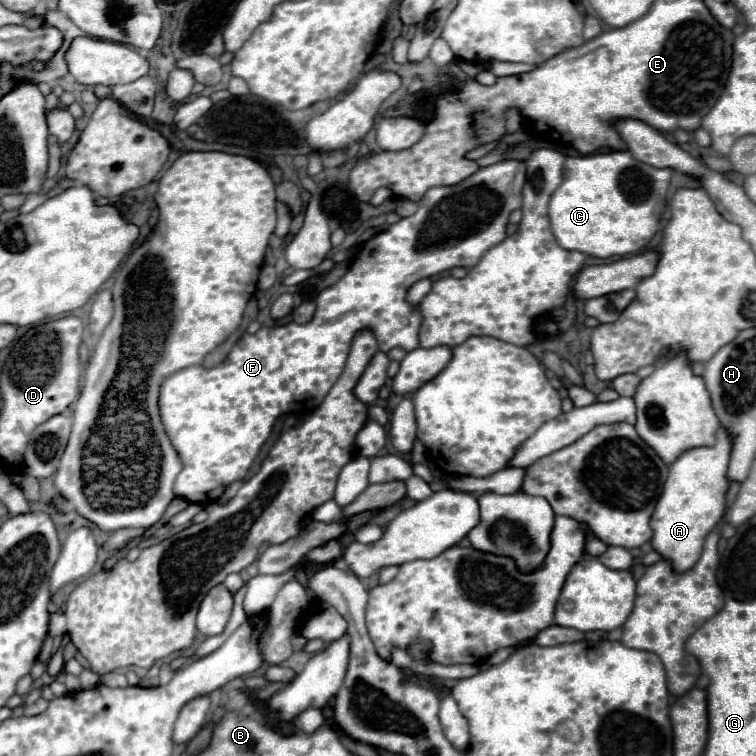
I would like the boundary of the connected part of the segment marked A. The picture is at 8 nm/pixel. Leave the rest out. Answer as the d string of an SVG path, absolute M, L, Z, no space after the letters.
M721 428L715 446L687 450L687 454L681 454L669 468L669 478L651 516L651 546L663 560L671 562L671 570L675 574L687 572L699 560L707 534L723 516L725 492L729 490L729 480L725 476L729 454L731 440Z

